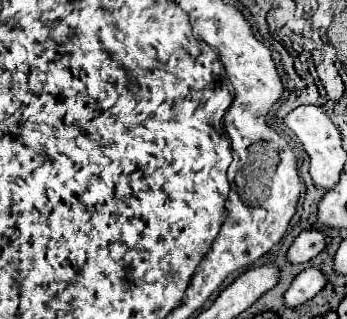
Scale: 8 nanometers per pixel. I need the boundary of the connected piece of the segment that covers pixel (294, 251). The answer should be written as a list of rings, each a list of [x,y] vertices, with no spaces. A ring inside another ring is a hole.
[[[317,229],[303,231],[295,237],[293,245],[289,247],[287,257],[291,263],[307,263],[317,253],[321,253],[329,245],[329,241],[331,241],[331,237],[327,237],[323,231],[317,231]]]

